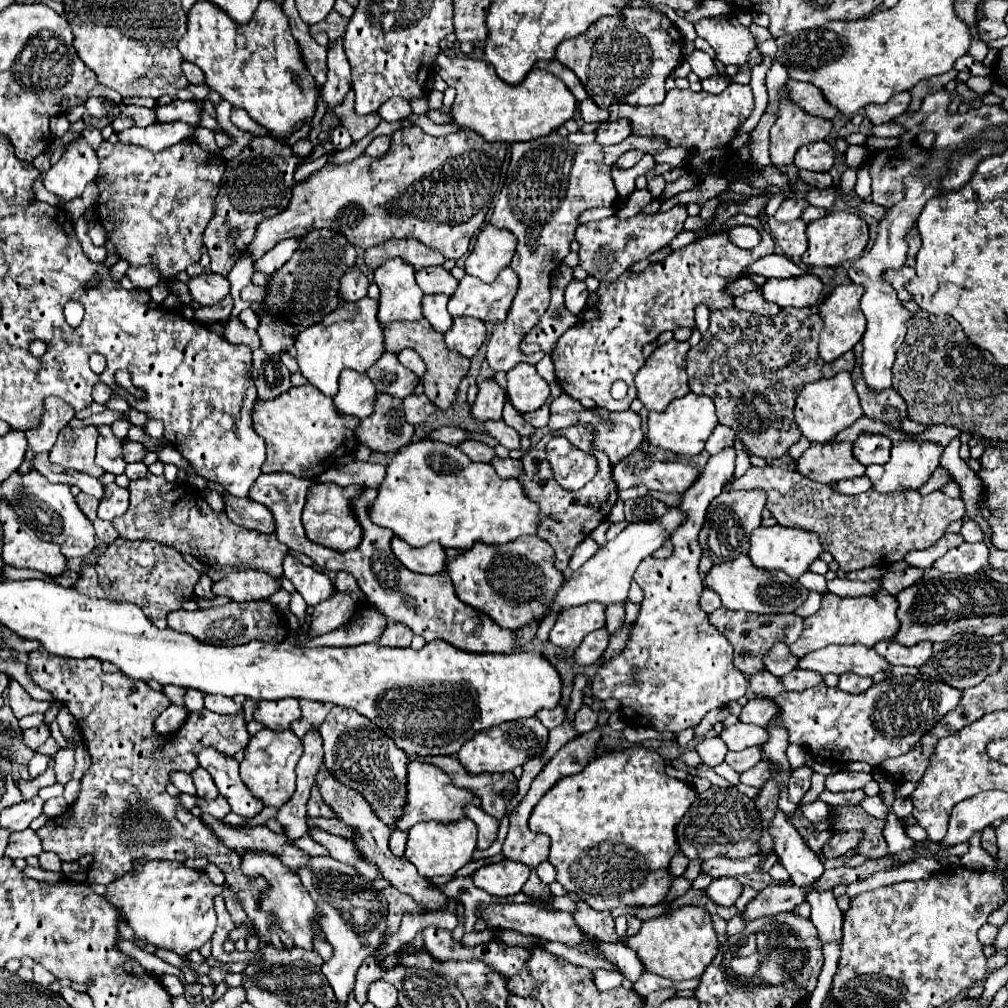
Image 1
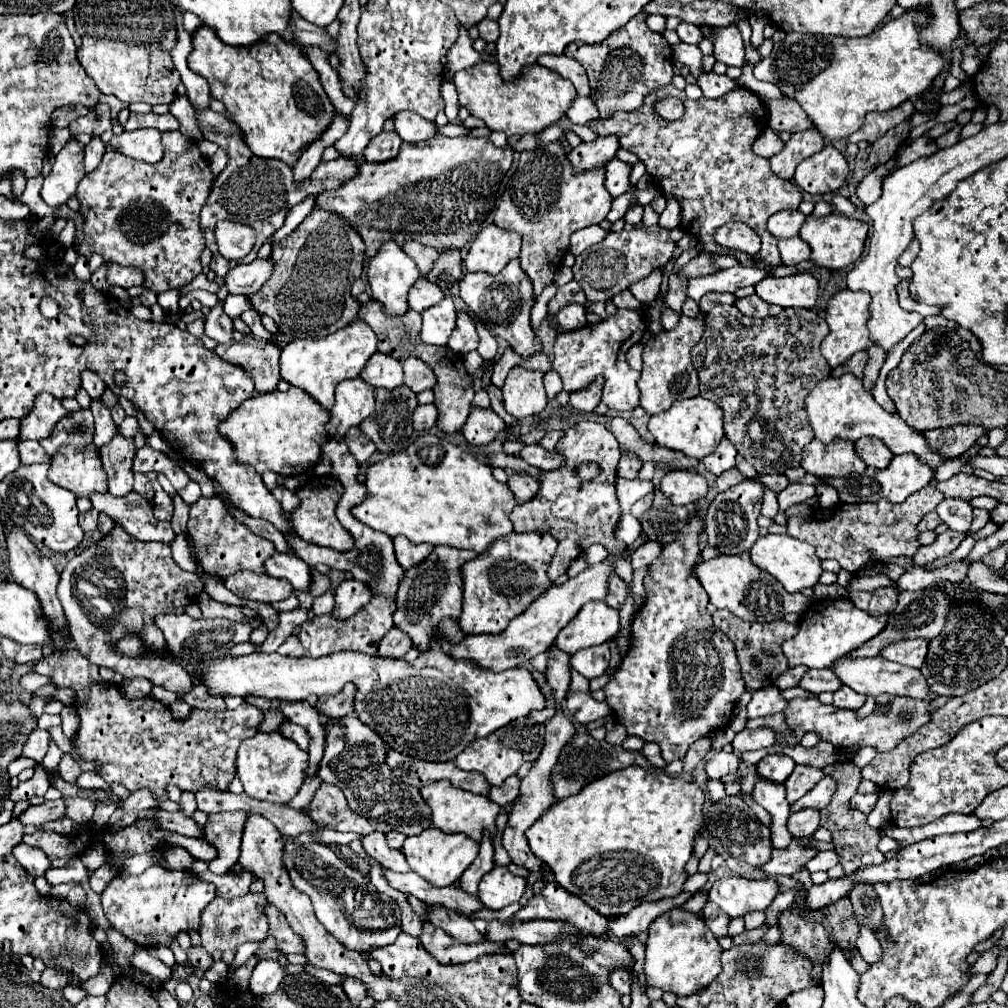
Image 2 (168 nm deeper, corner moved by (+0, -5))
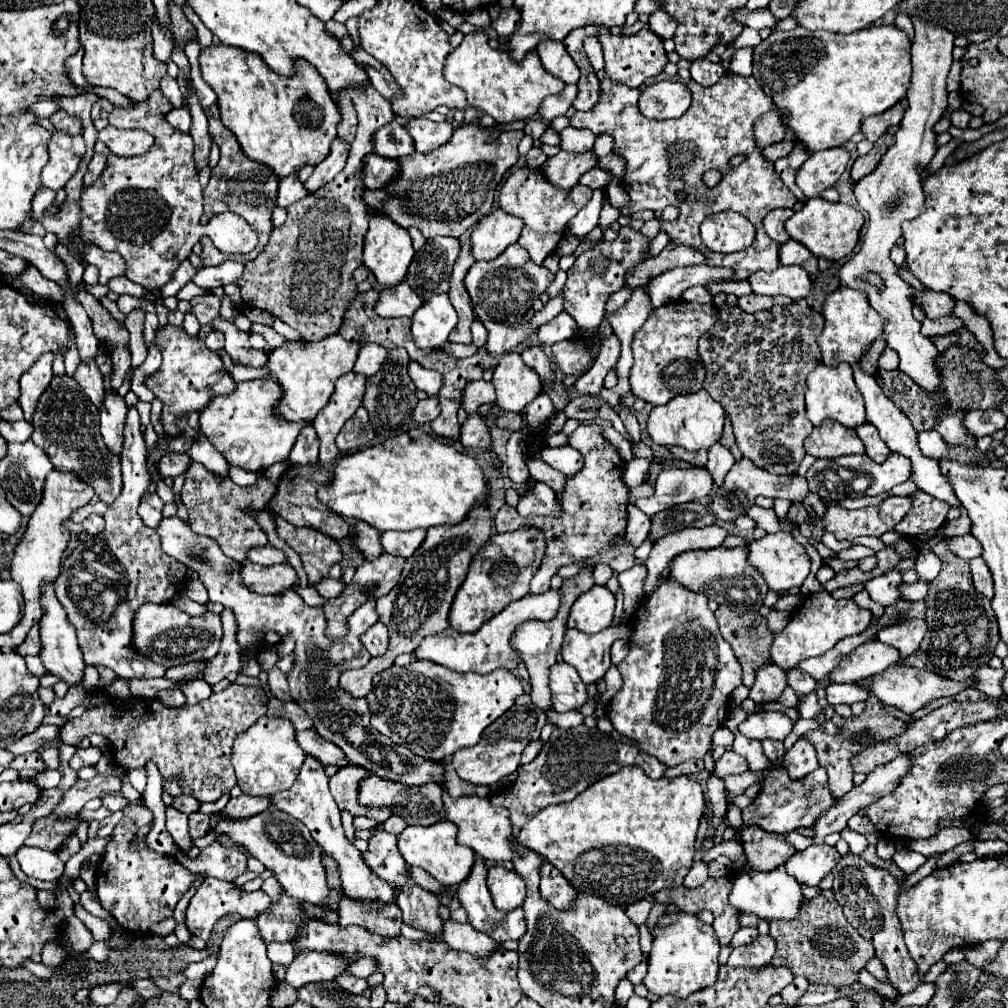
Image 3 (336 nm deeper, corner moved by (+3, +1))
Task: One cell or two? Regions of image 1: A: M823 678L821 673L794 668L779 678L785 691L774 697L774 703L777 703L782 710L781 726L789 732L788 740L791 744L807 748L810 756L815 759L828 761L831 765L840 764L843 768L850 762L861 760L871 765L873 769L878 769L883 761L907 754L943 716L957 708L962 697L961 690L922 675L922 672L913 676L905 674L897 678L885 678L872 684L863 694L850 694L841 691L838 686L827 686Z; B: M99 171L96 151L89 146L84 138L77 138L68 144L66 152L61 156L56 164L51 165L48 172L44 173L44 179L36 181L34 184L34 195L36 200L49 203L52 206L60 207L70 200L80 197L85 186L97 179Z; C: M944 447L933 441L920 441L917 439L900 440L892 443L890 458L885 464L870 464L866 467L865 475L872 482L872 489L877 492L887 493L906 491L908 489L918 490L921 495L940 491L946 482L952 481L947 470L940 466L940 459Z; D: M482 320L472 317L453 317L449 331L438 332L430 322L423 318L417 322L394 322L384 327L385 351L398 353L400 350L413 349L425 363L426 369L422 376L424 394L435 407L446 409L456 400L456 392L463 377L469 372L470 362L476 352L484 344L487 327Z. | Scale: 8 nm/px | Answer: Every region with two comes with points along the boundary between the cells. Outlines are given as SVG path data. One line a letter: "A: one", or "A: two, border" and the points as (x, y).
A: two, border (822, 681), (800, 691), (785, 691)
B: two, border (41, 180), (44, 186), (61, 204)
C: two, border (939, 466), (928, 477), (919, 489)
D: two, border (444, 333), (445, 344), (456, 353), (464, 355), (469, 359)

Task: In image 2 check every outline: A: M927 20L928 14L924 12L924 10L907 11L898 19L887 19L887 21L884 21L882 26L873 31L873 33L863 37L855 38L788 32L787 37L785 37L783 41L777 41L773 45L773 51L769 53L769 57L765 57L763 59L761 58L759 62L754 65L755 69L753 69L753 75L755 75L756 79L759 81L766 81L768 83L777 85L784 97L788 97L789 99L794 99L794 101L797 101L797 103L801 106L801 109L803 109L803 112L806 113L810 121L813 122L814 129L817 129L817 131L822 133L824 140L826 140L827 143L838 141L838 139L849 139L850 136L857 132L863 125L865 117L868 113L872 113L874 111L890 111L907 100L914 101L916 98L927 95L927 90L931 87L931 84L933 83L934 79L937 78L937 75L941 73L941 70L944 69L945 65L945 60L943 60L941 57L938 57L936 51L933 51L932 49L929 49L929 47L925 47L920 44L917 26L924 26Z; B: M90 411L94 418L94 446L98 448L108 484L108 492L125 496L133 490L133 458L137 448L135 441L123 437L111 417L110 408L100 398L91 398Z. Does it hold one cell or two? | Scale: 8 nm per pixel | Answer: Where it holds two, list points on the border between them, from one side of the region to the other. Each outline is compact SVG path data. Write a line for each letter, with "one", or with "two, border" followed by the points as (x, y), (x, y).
A: one
B: two, border (118, 430), (107, 443), (98, 448)

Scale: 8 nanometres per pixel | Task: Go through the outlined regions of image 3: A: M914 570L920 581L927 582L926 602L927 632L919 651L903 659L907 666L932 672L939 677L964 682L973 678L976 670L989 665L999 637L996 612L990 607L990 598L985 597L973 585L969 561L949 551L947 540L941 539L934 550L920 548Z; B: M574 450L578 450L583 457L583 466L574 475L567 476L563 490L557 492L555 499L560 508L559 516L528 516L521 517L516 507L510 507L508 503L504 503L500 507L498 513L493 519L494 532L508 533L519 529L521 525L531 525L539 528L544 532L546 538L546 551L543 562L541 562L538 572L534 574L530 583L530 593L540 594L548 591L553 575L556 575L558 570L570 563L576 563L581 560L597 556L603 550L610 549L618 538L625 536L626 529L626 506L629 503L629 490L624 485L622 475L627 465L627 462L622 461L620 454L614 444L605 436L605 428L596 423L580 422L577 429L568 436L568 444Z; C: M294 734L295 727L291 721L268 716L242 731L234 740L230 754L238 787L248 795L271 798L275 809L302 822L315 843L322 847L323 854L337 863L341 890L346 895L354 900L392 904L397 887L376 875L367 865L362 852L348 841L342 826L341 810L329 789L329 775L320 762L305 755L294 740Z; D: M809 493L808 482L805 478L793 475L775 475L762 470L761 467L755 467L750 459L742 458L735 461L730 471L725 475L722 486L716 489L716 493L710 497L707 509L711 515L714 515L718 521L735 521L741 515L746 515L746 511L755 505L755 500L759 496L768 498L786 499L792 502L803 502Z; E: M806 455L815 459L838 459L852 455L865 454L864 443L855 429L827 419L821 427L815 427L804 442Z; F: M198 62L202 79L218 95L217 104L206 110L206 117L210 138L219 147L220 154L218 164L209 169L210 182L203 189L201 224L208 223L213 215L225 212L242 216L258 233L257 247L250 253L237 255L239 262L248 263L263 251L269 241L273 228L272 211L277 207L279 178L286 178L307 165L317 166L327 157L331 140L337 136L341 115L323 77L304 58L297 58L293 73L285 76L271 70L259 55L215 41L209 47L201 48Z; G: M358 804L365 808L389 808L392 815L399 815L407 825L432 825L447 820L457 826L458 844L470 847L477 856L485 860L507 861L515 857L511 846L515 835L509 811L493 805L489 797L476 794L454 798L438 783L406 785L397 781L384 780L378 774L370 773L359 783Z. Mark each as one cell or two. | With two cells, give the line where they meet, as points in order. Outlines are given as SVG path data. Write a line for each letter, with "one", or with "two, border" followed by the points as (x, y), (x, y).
A: two, border (933, 551), (942, 559), (943, 564), (939, 573), (927, 582)
B: one
C: two, border (307, 756), (303, 760), (292, 785), (270, 797)
D: one
E: one
F: two, border (217, 104), (221, 122), (234, 135), (241, 150), (250, 158), (265, 163), (279, 177)
G: two, border (444, 789), (441, 792), (441, 801), (445, 819)

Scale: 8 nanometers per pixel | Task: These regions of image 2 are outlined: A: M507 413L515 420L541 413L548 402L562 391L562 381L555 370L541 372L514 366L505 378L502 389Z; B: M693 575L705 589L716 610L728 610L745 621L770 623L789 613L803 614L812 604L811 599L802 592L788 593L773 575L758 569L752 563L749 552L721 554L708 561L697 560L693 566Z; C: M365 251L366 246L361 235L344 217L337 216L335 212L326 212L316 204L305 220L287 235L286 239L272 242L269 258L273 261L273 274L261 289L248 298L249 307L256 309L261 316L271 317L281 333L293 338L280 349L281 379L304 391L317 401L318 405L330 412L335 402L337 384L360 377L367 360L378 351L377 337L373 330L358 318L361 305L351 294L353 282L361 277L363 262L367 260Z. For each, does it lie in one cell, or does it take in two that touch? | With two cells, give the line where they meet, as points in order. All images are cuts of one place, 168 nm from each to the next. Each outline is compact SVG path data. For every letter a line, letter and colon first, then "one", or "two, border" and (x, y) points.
A: two, border (545, 372), (543, 385), (548, 401)
B: one
C: two, border (357, 318), (343, 328), (339, 328), (325, 336), (293, 338)

